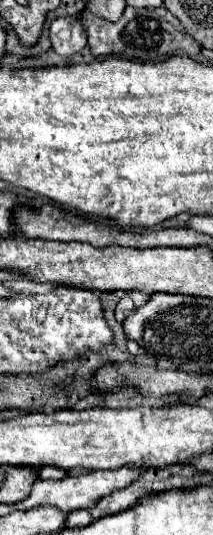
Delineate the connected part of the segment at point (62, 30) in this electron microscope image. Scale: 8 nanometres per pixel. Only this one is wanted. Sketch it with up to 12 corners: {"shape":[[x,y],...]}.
{"shape":[[80,17],[52,21],[52,49],[70,57],[84,49]]}

